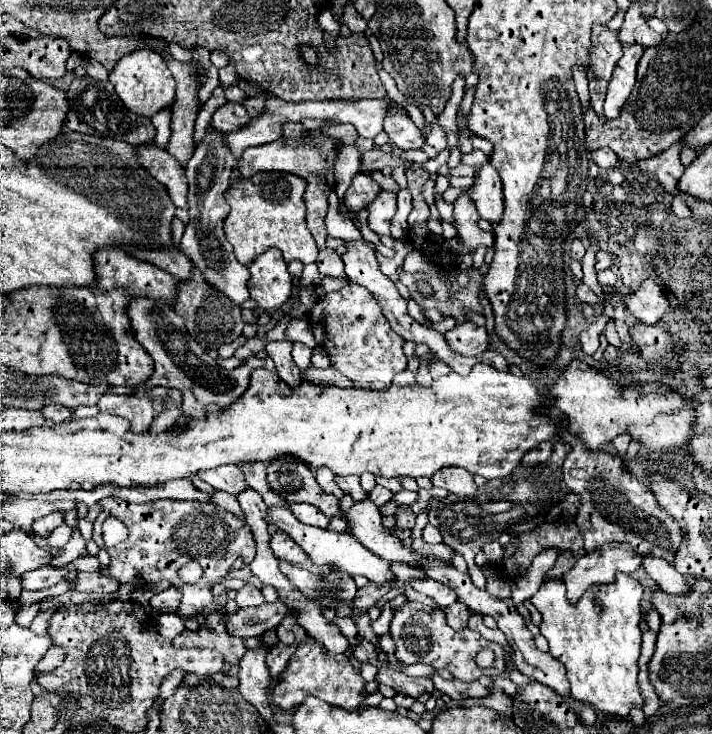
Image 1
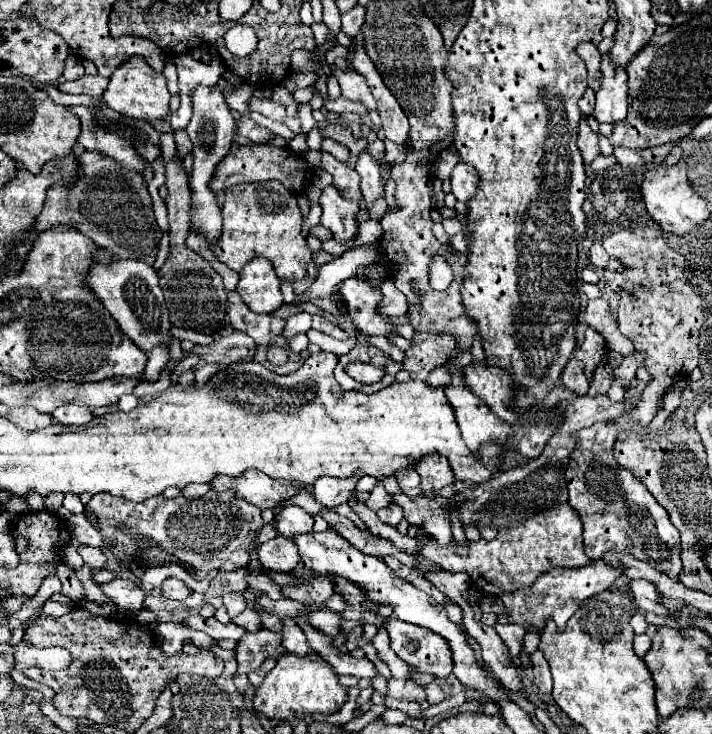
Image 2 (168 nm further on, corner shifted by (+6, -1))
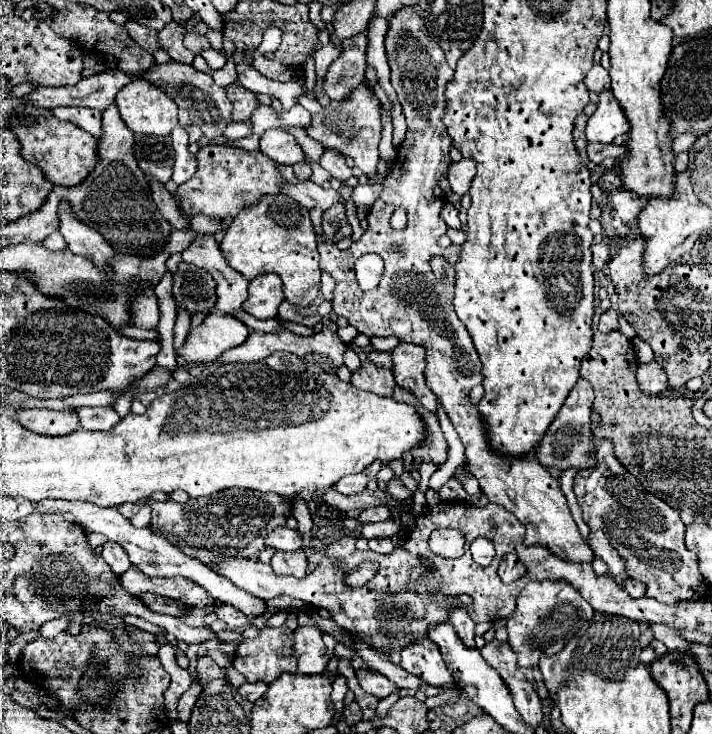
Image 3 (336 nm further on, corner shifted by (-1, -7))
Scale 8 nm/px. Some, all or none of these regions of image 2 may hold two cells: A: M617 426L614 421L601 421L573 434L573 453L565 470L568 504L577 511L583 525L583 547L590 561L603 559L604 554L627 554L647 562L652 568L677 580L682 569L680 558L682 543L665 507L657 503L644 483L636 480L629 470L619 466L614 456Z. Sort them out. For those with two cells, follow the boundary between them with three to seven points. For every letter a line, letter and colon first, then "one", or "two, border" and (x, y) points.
A: one

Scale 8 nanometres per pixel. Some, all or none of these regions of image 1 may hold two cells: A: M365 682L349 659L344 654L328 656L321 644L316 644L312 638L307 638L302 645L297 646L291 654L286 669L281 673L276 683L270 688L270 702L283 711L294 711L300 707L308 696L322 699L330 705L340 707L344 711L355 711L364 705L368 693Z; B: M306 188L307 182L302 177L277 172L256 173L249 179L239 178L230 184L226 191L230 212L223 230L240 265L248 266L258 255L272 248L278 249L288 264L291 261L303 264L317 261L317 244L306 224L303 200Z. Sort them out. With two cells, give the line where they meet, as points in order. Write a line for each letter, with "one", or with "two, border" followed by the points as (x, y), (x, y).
A: one
B: one

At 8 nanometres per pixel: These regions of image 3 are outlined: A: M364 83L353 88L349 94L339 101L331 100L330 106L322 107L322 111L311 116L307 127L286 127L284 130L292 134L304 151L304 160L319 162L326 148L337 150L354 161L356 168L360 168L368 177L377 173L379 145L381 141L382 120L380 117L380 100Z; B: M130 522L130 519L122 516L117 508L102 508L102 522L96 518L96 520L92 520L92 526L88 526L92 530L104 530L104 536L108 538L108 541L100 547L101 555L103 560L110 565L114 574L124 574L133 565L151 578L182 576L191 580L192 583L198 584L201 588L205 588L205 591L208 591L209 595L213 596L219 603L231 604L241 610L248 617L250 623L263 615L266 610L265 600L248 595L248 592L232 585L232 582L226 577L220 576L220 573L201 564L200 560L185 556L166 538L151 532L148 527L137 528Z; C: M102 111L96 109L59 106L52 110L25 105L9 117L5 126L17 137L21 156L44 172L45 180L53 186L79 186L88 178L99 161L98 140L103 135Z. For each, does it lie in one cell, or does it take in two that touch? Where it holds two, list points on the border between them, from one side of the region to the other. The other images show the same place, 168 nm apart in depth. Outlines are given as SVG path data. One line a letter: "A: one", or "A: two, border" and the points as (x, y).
A: two, border (305, 127), (305, 131), (325, 148)
B: two, border (108, 540), (115, 541), (127, 553), (132, 564)
C: two, border (51, 110), (51, 113), (57, 119), (70, 121), (98, 139)

